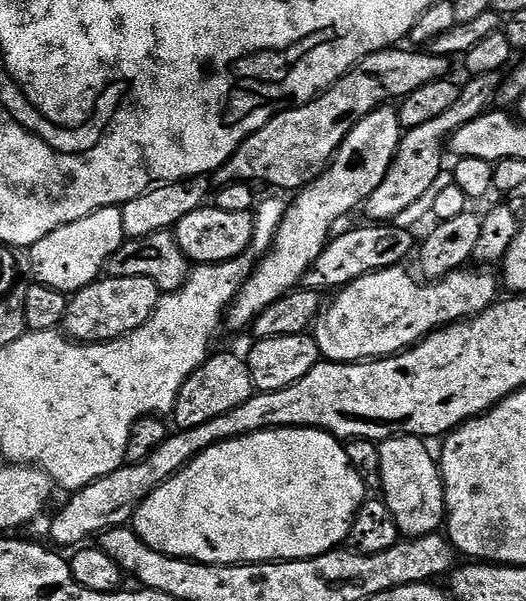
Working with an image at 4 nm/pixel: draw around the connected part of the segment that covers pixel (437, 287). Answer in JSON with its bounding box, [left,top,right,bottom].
[312,266,500,364]

